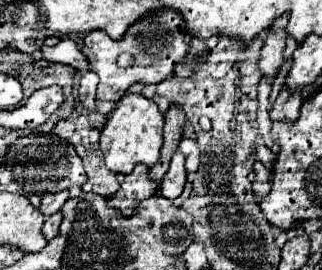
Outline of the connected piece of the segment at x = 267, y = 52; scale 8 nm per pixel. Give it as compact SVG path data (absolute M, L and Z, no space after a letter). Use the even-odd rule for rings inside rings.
M288 17L276 19L276 27L272 31L266 31L266 43L262 47L262 57L260 57L260 69L266 79L272 79L274 73L282 67L282 51L284 51L284 25L288 23Z

